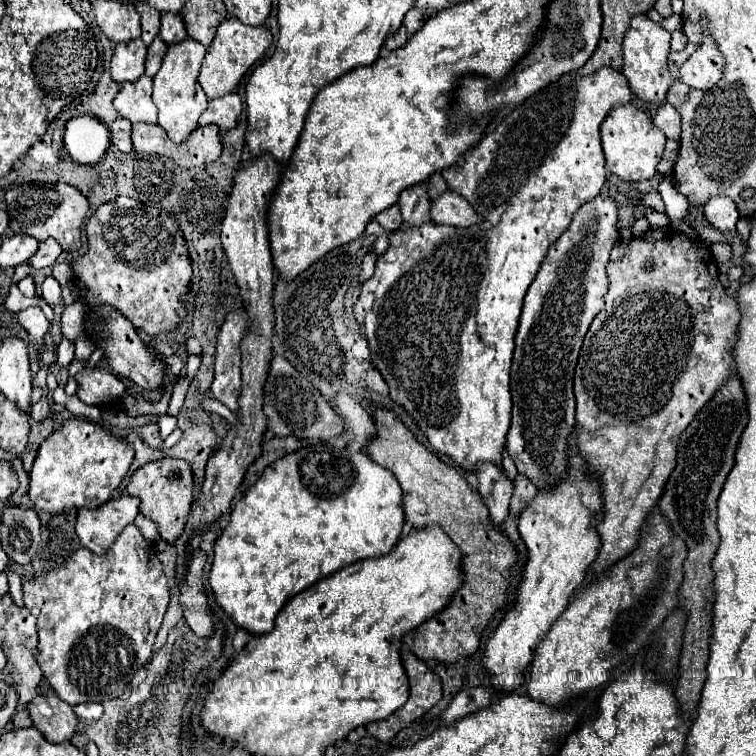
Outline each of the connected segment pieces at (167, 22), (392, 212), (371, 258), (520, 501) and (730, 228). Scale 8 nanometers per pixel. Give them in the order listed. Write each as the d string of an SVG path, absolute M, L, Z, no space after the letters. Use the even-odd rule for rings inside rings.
M163 13L163 15L161 15L161 31L159 31L159 37L161 37L167 45L183 41L183 39L187 37L183 19L181 19L177 13Z
M391 205L389 209L377 213L375 219L377 219L389 233L391 233L391 231L397 231L397 229L403 225L403 217L401 217L401 211L399 211L399 205Z
M369 253L369 255L365 255L365 259L363 259L363 265L361 265L361 275L359 275L359 283L365 283L371 275L373 275L373 269L375 269L375 255L373 253Z
M515 475L513 479L513 497L511 497L511 511L517 515L525 509L525 505L537 495L537 487L525 477L525 475Z
M713 197L705 207L703 207L703 217L721 233L735 233L737 231L737 221L739 221L739 211L737 205L729 197Z

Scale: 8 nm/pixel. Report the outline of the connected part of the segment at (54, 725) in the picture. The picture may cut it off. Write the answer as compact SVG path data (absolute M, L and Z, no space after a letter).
M37 687L37 693L39 695L27 703L27 711L33 719L33 725L51 743L69 741L73 733L77 733L79 723L73 707L55 695L47 695L47 687Z

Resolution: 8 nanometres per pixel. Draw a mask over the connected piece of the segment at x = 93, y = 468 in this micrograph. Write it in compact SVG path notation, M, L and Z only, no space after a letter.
M79 417L67 419L65 425L61 425L57 431L53 431L37 451L37 459L29 473L29 479L31 479L29 499L33 501L37 511L45 511L45 513L61 513L69 507L75 507L75 509L99 507L111 499L113 491L123 481L123 477L129 471L129 465L133 461L133 455L135 455L135 451L127 439L119 439L119 437L111 435L99 423L95 427L91 421L85 421Z

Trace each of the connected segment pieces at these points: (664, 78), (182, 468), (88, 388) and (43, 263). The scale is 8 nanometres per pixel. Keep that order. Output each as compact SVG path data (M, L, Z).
M647 15L633 17L631 27L625 33L625 41L623 41L623 59L625 59L623 75L627 77L629 87L635 93L635 97L645 101L645 103L653 103L653 105L663 103L669 87L673 85L673 77L667 71L669 41L671 41L671 35L659 23L653 23Z
M165 457L153 463L147 463L143 467L139 467L133 477L129 479L127 491L129 495L135 495L141 499L141 513L157 523L157 531L159 531L159 539L165 543L175 543L179 539L179 535L185 529L187 523L187 515L191 511L191 503L193 503L193 475L191 475L191 467L181 461L181 459L173 459L173 457Z
M85 369L75 375L77 379L77 395L87 405L99 405L99 407L111 407L117 405L121 399L125 385L117 375L105 369Z
M47 239L43 243L39 243L39 249L35 251L35 255L29 259L29 265L35 269L45 269L49 265L53 265L57 261L57 257L61 255L61 247L55 239Z

